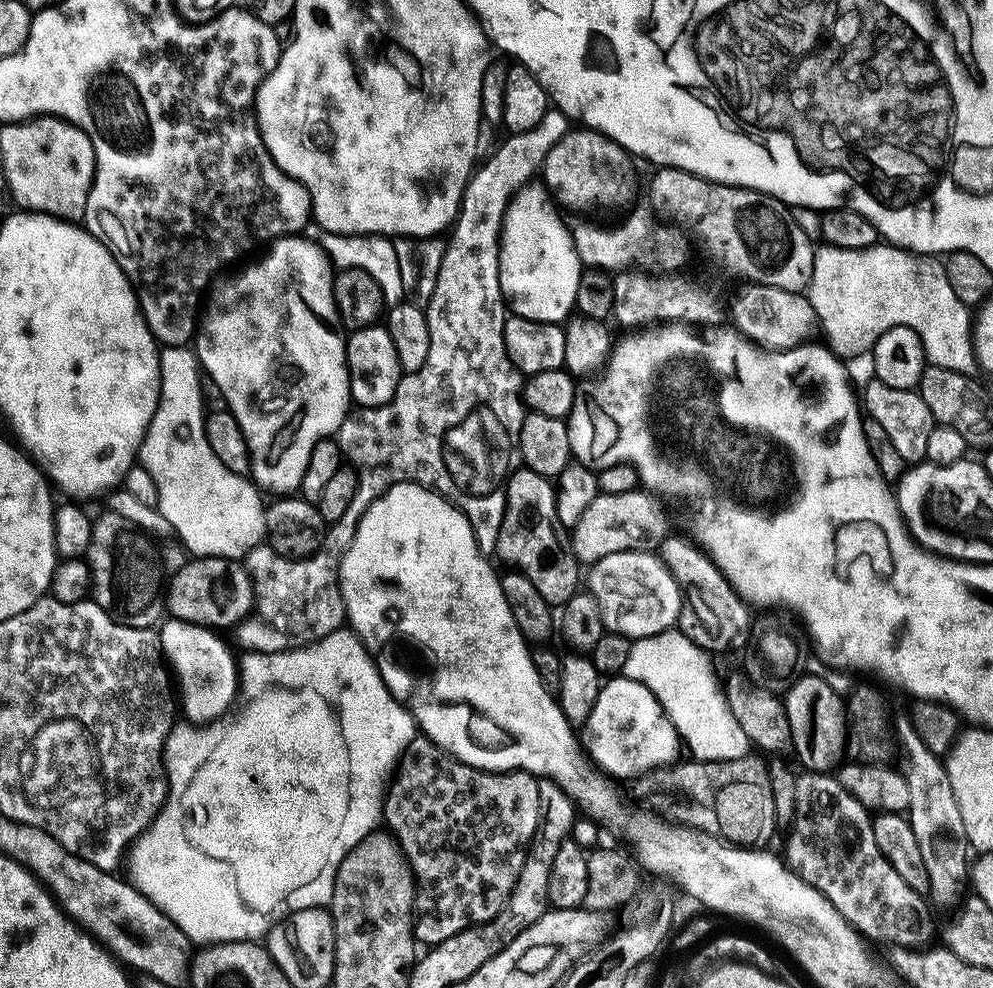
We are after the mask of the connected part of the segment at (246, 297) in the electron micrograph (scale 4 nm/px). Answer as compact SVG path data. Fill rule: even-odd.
M300 234L279 237L271 241L269 248L272 249L261 260L256 260L253 264L246 265L241 272L232 272L229 276L221 275L207 289L206 303L203 305L202 315L198 320L198 331L194 337L194 351L197 360L200 362L203 375L214 378L214 382L218 382L218 390L221 391L223 398L223 407L234 414L234 418L246 438L250 480L265 493L267 491L276 492L272 494L292 494L299 489L302 474L306 474L306 466L310 462L310 454L314 450L314 446L319 440L335 437L336 431L342 426L342 422L353 407L352 395L350 394L350 378L348 377L348 359L346 358L348 345L345 337L343 335L340 337L328 325L338 320L336 295L332 289L334 265L328 259L328 253L320 247L315 239L303 240L304 238Z

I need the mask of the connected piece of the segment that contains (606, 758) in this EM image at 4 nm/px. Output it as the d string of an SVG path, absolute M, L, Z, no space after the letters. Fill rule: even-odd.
M623 674L611 677L601 687L598 698L594 702L594 710L590 710L590 718L582 726L582 747L592 762L613 778L643 777L645 774L655 771L656 768L675 765L681 759L680 752L682 753L680 736L676 733L676 728L670 722L670 718L662 710L658 698L654 698L654 694L650 694L650 690L646 686L642 686L642 682L634 682Z

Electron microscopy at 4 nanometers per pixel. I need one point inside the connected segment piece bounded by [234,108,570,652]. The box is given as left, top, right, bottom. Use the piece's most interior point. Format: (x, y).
(295, 601)

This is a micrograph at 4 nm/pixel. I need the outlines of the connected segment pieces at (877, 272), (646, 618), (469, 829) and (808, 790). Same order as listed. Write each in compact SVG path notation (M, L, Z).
M878 242L862 250L846 250L833 244L824 244L816 248L814 254L814 270L806 289L810 306L814 306L819 327L824 328L828 335L827 347L831 348L837 357L860 356L871 353L886 330L894 326L910 326L914 334L922 342L925 353L936 352L935 367L945 368L972 376L977 371L976 352L972 348L973 317L969 305L954 294L950 286L950 278L946 278L943 263L935 255L905 252L887 242Z
M648 550L606 554L587 569L586 591L602 614L605 629L632 640L667 632L680 618L682 593L678 582L659 555Z
M423 734L406 746L386 789L382 820L385 825L389 824L391 835L400 843L400 849L412 867L412 875L418 881L415 907L441 912L444 936L453 936L463 928L482 924L504 908L538 826L539 785L540 780L528 772L483 772L464 764Z
M804 770L804 773L801 771L796 777L794 804L796 814L790 826L792 833L788 836L788 845L782 851L788 867L810 886L814 886L814 890L821 892L834 906L834 910L838 910L838 914L842 914L842 918L846 918L846 922L859 929L861 935L869 941L875 942L881 936L896 948L913 950L931 945L933 909L925 897L910 890L910 886L902 882L901 876L894 871L894 866L890 866L882 850L878 850L878 842L874 842L872 829L873 817L862 806L862 802L858 802L854 794L846 791L835 775Z

